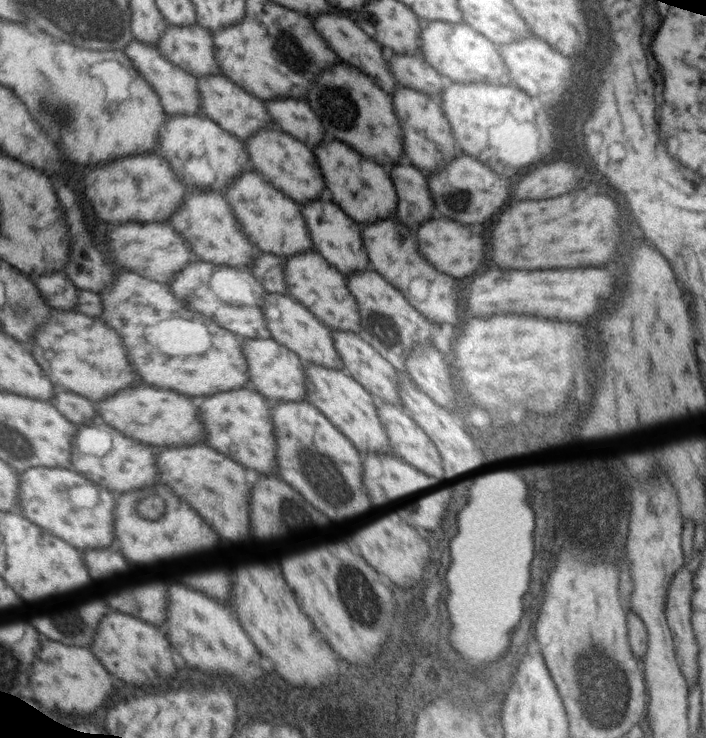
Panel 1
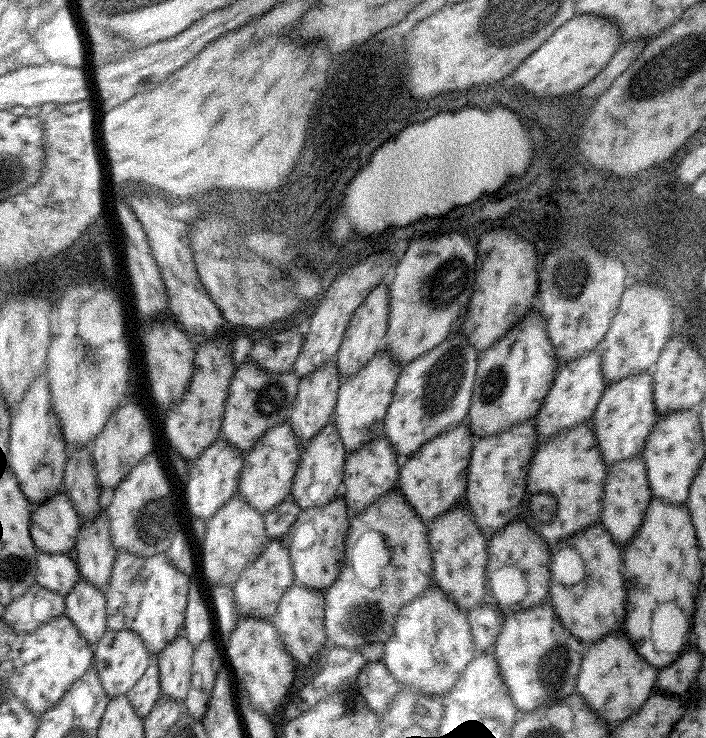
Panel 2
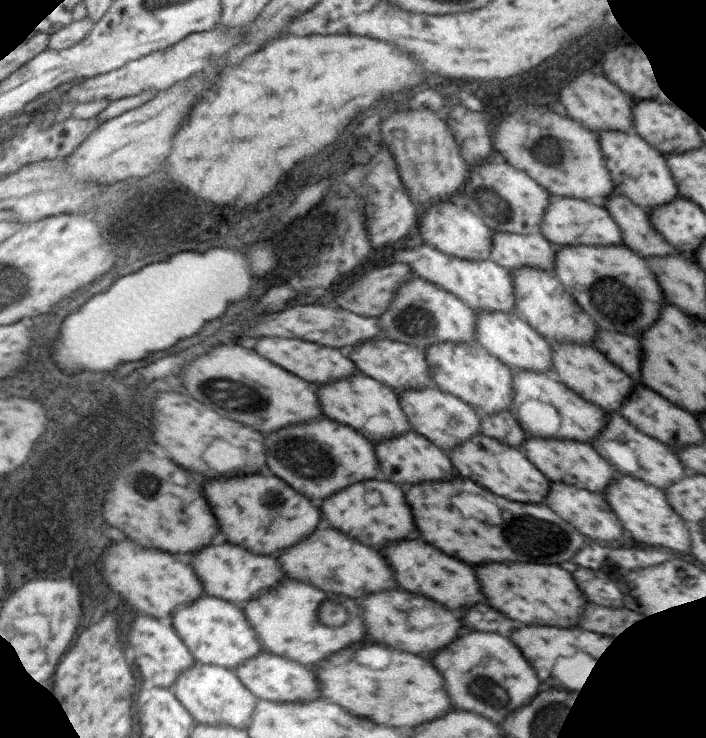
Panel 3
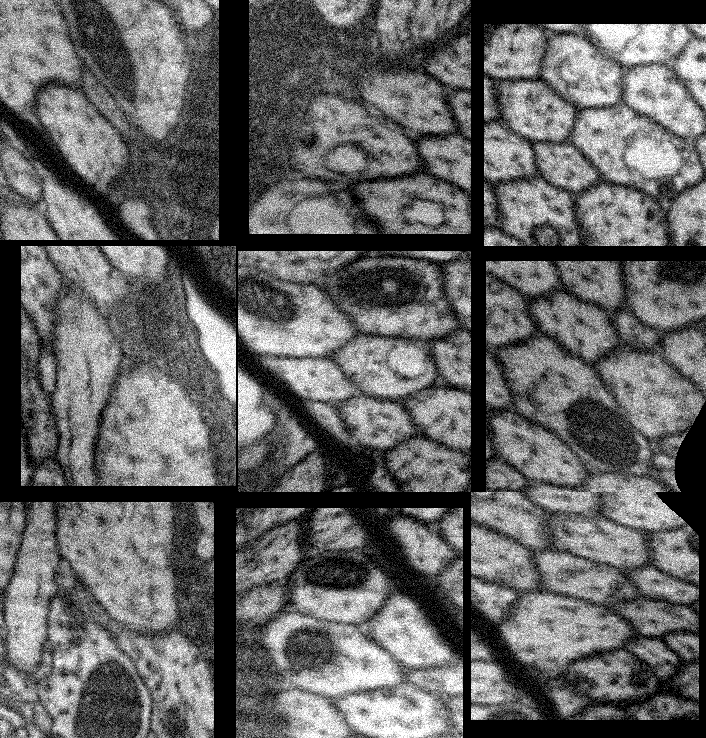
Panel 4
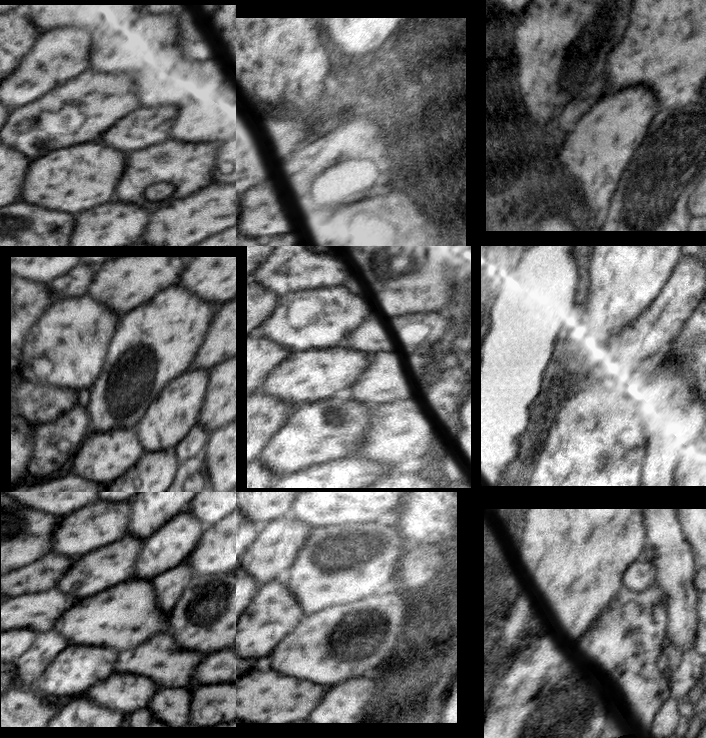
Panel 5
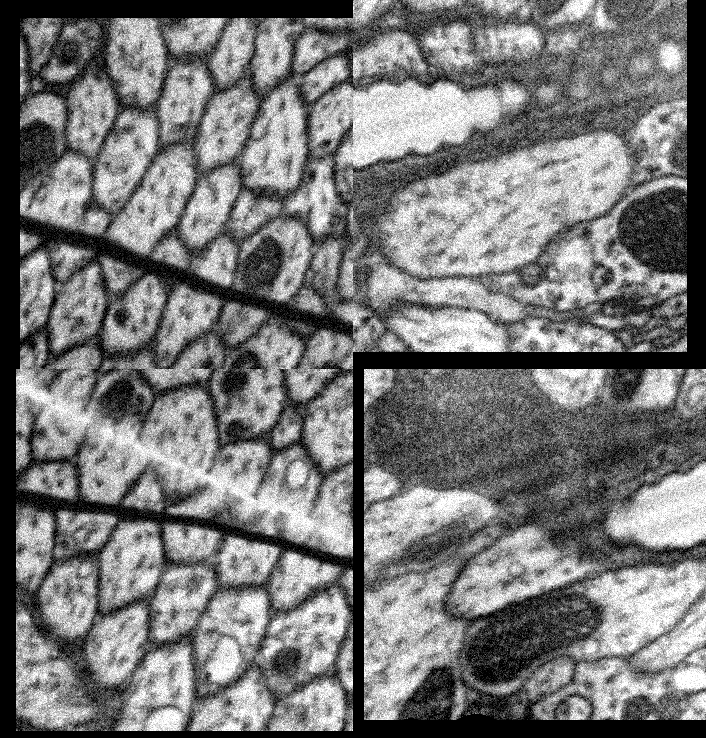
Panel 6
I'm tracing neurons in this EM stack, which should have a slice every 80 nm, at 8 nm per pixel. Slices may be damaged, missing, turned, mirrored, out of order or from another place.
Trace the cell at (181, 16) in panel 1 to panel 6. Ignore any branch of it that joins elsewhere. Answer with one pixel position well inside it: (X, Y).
(324, 76)

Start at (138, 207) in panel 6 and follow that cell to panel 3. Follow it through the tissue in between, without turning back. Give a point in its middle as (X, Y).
(581, 419)

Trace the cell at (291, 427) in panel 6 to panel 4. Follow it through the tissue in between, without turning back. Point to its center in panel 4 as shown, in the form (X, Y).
(629, 329)

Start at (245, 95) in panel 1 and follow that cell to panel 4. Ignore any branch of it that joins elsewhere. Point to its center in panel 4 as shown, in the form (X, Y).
(577, 578)

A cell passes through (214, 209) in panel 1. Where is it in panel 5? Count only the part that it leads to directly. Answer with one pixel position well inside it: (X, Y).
(145, 485)

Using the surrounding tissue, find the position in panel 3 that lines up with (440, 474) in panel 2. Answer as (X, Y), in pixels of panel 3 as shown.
(360, 510)

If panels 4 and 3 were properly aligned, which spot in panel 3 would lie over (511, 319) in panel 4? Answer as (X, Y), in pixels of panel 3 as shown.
(397, 527)

